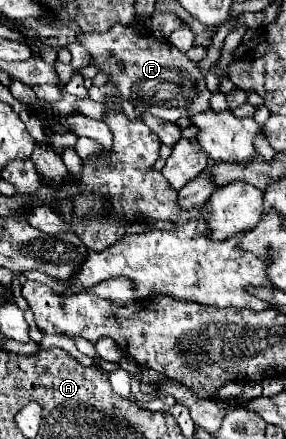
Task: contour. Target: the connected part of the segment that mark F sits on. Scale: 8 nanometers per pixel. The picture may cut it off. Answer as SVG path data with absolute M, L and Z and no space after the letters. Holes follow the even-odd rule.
M113 25L103 35L83 35L81 43L93 55L93 65L111 73L109 79L111 79L111 83L115 83L119 87L123 99L129 101L133 107L139 107L143 113L151 113L155 117L175 123L181 117L191 117L201 111L207 111L211 107L211 103L209 103L211 91L207 89L205 77L201 75L197 63L189 61L189 57L183 51L175 49L169 43L163 43L163 41L159 43L151 37L137 37L131 27L123 27L123 25ZM117 63L123 63L125 69L119 69Z

